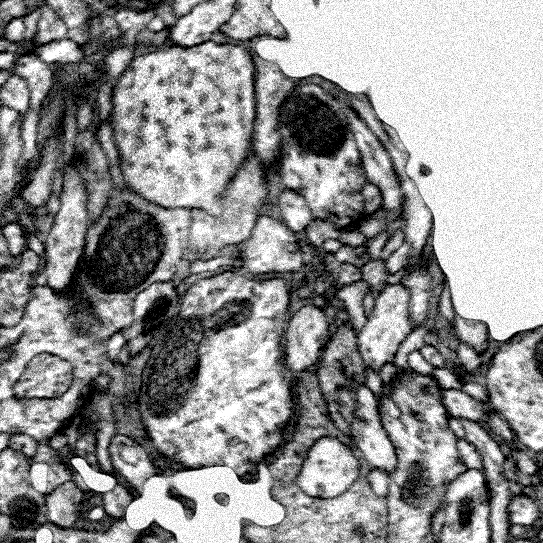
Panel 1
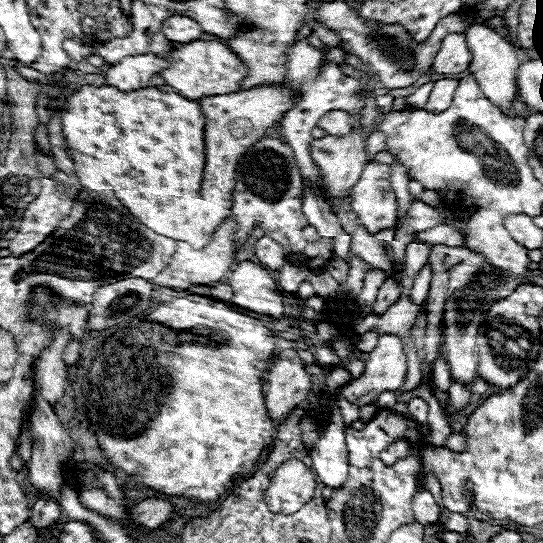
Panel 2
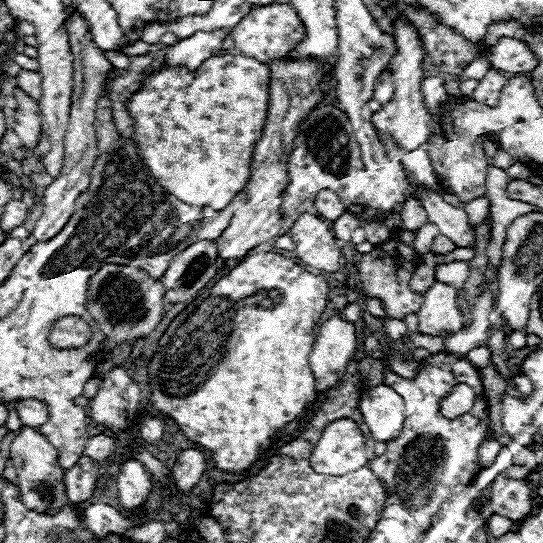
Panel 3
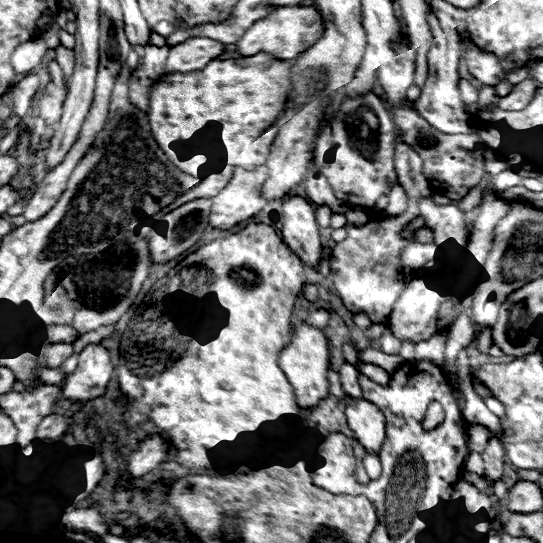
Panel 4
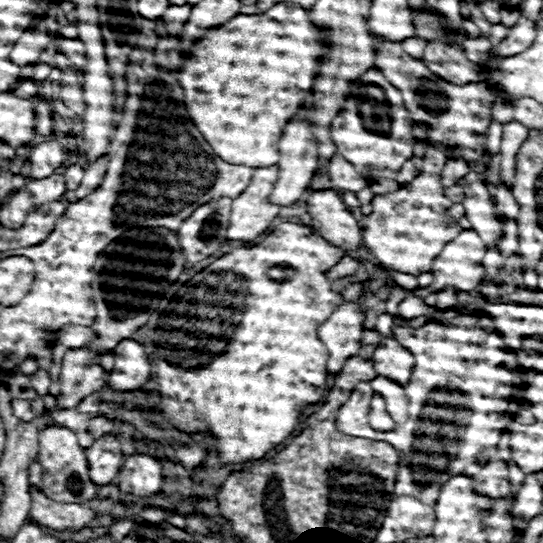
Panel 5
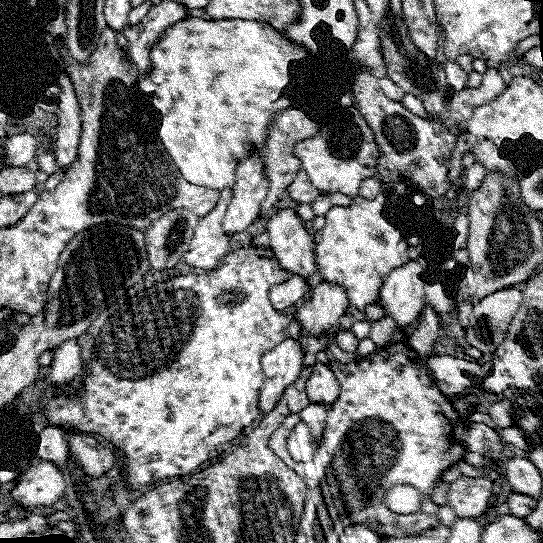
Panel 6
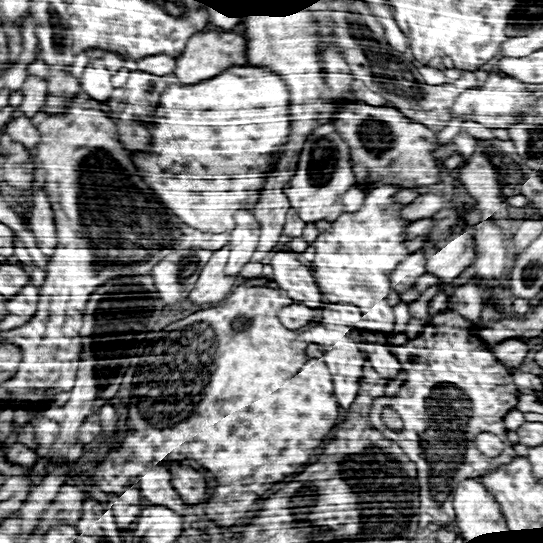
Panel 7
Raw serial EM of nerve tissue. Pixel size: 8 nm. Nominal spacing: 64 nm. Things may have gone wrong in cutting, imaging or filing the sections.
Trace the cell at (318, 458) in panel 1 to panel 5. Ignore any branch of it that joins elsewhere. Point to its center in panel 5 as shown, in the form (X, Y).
(466, 388)

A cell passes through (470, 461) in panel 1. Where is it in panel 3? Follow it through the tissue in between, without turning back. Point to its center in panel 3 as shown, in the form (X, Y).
(489, 451)

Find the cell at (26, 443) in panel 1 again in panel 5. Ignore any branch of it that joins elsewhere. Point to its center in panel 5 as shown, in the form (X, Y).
(41, 381)

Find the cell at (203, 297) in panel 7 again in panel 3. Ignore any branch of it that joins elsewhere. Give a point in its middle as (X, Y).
(254, 221)

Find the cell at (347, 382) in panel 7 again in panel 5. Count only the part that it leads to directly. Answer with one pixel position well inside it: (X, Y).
(343, 333)

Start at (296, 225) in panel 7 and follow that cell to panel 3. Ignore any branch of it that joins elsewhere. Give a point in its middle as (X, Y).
(330, 206)

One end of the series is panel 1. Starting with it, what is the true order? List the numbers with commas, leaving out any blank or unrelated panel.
1, 2, 3, 4, 5, 6, 7

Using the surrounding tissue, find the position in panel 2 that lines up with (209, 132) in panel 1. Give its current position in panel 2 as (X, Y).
(160, 172)

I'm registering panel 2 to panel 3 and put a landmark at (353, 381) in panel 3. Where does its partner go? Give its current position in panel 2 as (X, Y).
(304, 426)

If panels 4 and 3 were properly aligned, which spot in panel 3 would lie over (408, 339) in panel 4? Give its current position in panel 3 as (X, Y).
(438, 331)

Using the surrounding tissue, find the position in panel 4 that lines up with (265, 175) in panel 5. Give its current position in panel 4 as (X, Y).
(249, 177)

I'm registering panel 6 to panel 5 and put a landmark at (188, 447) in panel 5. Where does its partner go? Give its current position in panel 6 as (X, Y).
(102, 454)

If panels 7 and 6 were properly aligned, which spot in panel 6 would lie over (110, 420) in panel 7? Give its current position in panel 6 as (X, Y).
(67, 353)

